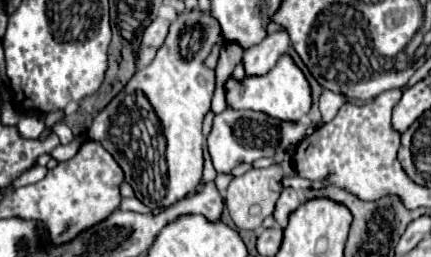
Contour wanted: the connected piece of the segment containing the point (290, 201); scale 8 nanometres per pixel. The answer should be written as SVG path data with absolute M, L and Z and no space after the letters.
M285 187L285 189L281 191L281 197L279 197L277 205L275 205L275 213L273 213L275 221L277 221L281 227L285 227L289 213L291 213L295 207L299 207L299 203L301 203L301 199L299 199L297 191L295 191L293 187Z

